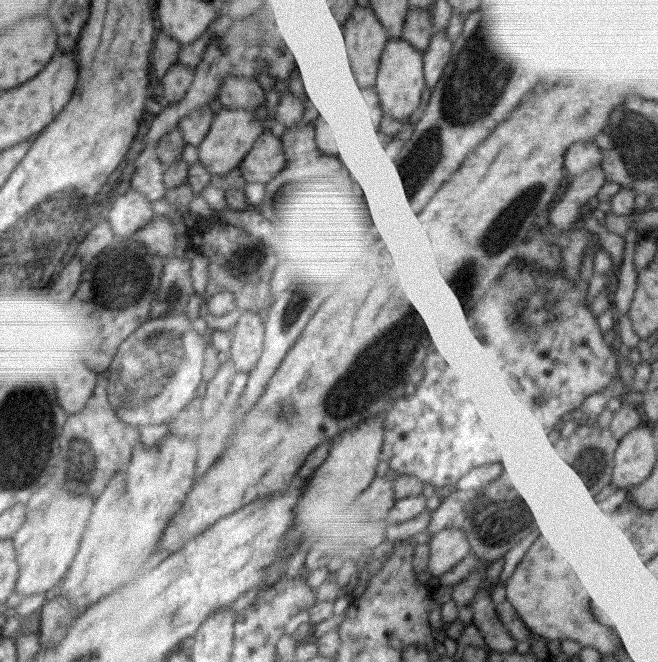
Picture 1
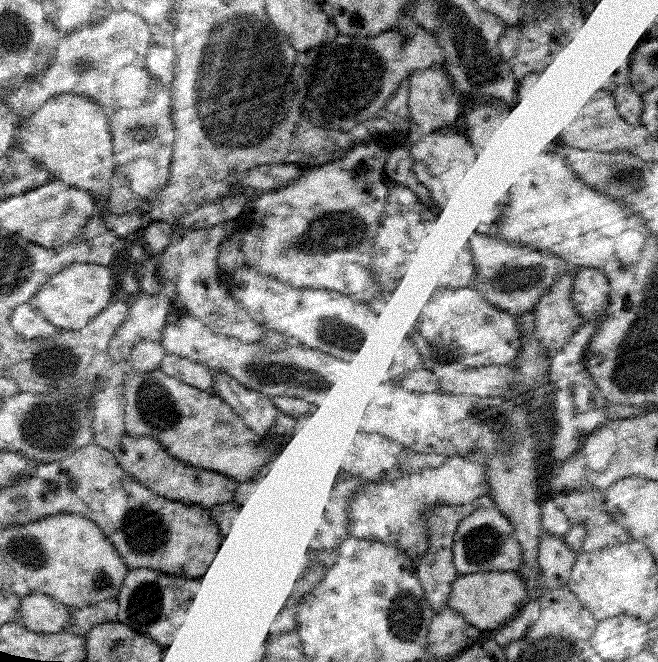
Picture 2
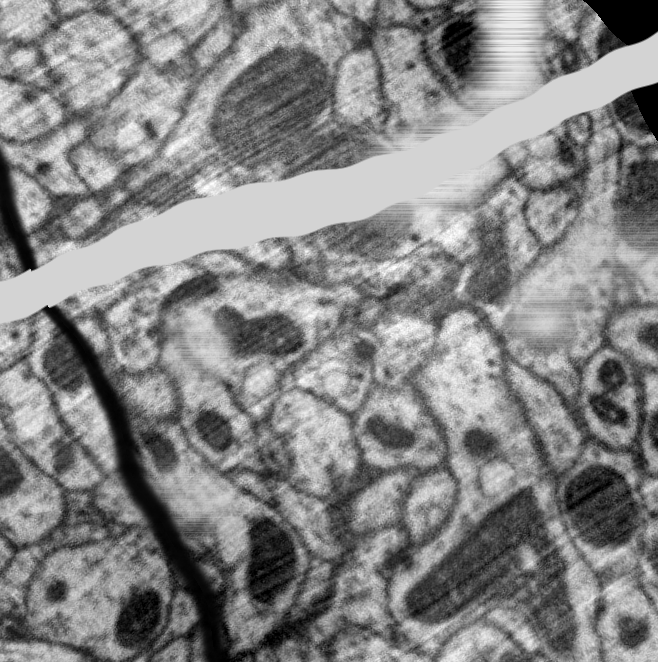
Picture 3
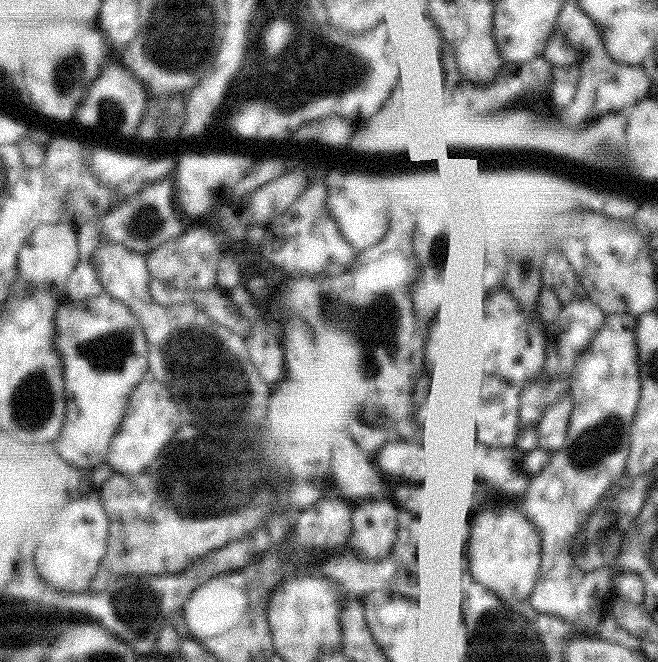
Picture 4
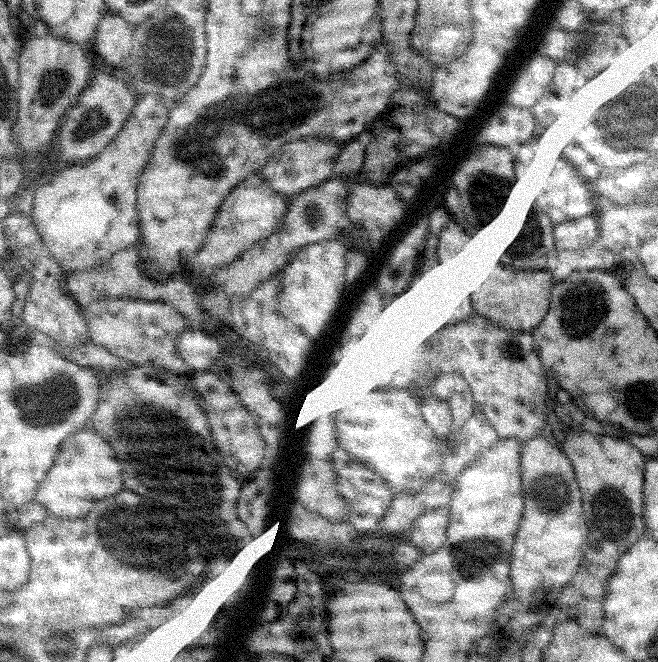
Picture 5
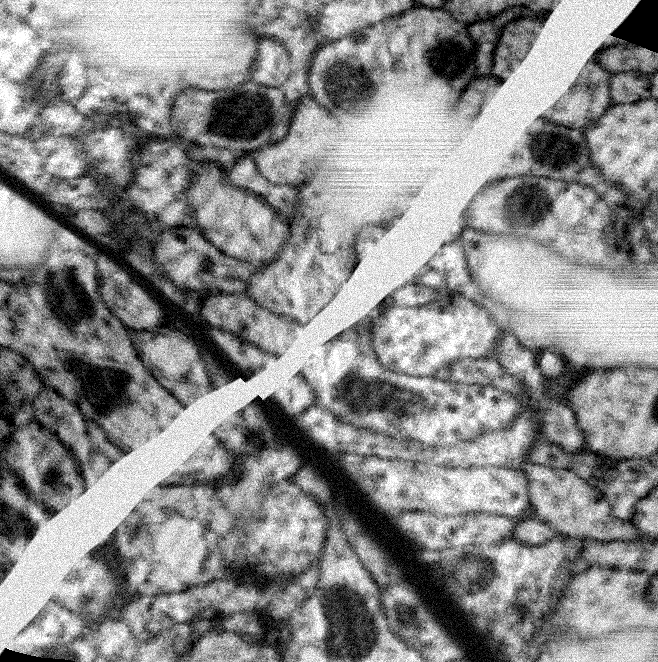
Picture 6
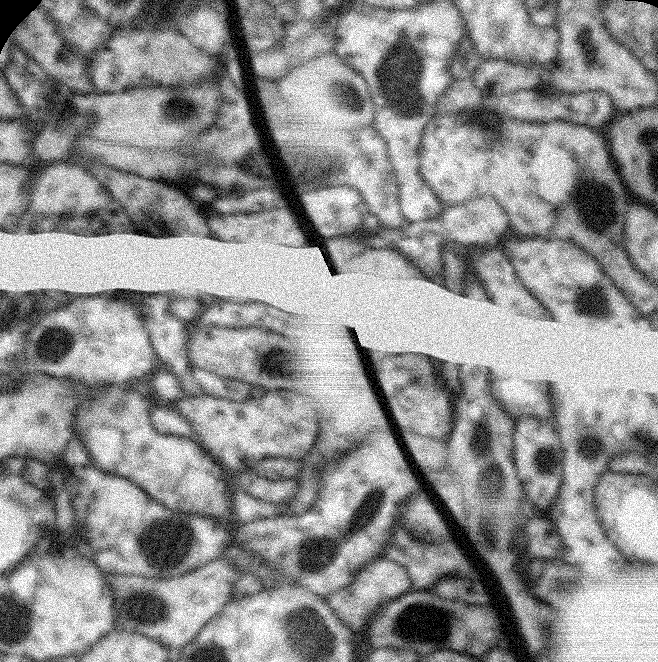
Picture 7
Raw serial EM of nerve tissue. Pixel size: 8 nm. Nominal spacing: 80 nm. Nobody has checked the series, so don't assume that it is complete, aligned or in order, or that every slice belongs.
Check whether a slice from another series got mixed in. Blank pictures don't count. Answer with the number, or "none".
1

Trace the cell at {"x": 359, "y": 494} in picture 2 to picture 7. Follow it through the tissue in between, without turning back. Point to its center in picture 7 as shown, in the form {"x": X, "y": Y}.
{"x": 380, "y": 581}

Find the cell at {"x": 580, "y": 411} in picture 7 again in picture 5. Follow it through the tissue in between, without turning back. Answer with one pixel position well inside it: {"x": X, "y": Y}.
{"x": 252, "y": 90}

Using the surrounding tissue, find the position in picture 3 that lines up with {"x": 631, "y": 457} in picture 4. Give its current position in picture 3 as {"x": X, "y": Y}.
{"x": 26, "y": 359}

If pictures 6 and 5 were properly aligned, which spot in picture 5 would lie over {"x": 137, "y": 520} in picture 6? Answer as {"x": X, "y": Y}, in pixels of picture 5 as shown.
{"x": 96, "y": 177}

